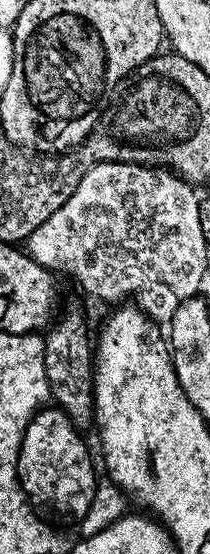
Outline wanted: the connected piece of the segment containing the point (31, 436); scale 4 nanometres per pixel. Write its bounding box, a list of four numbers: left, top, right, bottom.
[17,405,99,521]

